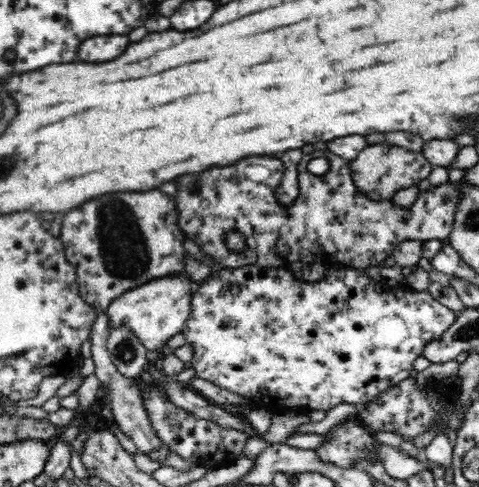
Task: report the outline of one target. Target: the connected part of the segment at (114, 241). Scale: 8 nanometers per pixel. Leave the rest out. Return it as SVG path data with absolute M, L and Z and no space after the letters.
M152 190L152 192L114 192L104 194L84 202L78 210L68 211L61 220L61 234L59 236L64 247L66 260L74 266L78 295L98 313L104 313L108 305L126 291L147 282L164 278L177 277L184 274L185 259L188 256L183 242L188 239L187 234L178 224L176 201L174 196L166 192Z

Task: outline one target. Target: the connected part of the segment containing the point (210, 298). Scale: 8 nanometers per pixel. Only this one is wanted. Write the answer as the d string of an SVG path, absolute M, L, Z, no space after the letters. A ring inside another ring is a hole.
M248 265L238 268L221 267L213 270L209 276L196 285L194 294L190 298L190 316L186 321L182 333L186 337L188 345L195 349L191 365L196 369L197 377L213 382L244 399L262 398L266 404L266 398L298 398L302 406L308 406L309 410L328 412L339 404L357 405L363 407L376 400L380 394L388 392L392 386L410 378L414 361L422 355L423 347L434 340L441 338L450 326L454 325L457 313L441 304L430 295L429 291L412 292L410 288L410 304L396 298L394 285L387 282L374 282L362 270L352 267L334 266L326 269L325 275L316 282L308 282L303 278L297 279L291 271L285 268L262 268L258 265Z

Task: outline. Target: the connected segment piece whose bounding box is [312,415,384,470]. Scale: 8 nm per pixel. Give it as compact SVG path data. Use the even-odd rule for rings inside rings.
M357 415L347 416L343 422L320 435L322 444L318 444L312 451L321 462L350 470L360 465L362 460L379 459L384 466L384 461L377 454L382 443L375 439L375 433Z

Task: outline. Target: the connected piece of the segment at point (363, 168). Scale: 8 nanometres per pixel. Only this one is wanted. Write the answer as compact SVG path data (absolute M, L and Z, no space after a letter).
M386 141L364 148L354 162L350 162L352 182L360 193L376 201L390 201L399 190L418 185L429 177L434 165L421 153L392 146Z

